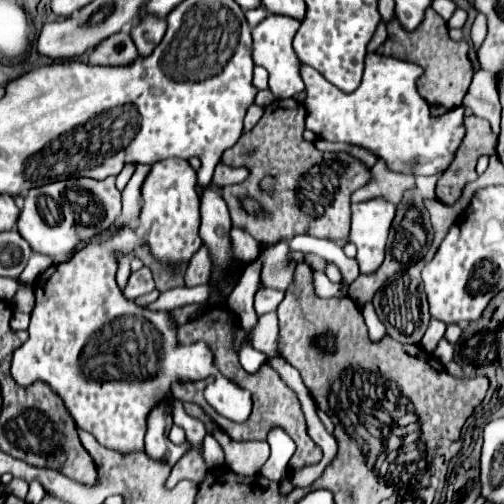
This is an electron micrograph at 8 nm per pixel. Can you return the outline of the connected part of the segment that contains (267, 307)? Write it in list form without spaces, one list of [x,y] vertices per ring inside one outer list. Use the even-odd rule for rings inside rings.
[[[258,288],[256,296],[254,296],[254,310],[258,316],[262,316],[266,312],[274,312],[282,300],[284,300],[282,292],[278,292],[274,288]]]

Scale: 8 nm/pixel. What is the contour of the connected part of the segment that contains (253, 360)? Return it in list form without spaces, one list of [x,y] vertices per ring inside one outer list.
[[[242,344],[238,356],[240,356],[240,364],[244,366],[246,372],[256,372],[262,366],[262,362],[266,362],[266,356],[262,352],[254,350],[252,344]]]

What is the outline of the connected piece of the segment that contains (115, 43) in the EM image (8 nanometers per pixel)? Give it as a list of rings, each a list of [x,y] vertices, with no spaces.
[[[122,30],[106,44],[100,44],[94,54],[90,56],[90,64],[94,66],[128,66],[138,58],[138,50],[134,48],[134,42],[130,38],[130,30]]]

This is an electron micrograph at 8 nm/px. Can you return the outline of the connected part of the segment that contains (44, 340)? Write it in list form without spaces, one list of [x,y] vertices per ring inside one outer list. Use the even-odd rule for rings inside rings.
[[[166,158],[152,166],[144,184],[142,184],[142,208],[138,216],[136,228],[120,228],[112,232],[108,238],[92,238],[86,248],[82,248],[74,260],[68,264],[50,266],[38,280],[34,280],[36,306],[30,316],[28,334],[30,338],[14,352],[12,358],[12,378],[20,386],[28,386],[36,380],[46,382],[66,404],[70,416],[76,420],[80,428],[90,432],[102,446],[112,448],[120,454],[132,454],[144,450],[144,436],[148,430],[148,416],[158,404],[166,404],[172,412],[174,424],[186,430],[186,440],[190,444],[184,454],[172,468],[166,481],[166,487],[172,489],[182,478],[188,478],[200,484],[206,478],[208,466],[202,458],[202,440],[206,436],[206,428],[200,420],[186,414],[180,400],[172,396],[172,384],[186,384],[206,380],[208,376],[216,376],[218,368],[214,364],[214,354],[204,342],[180,344],[178,328],[174,318],[168,312],[153,312],[138,307],[134,301],[125,298],[118,284],[118,254],[134,256],[136,248],[148,246],[150,254],[162,262],[176,268],[182,262],[190,262],[190,258],[202,246],[200,238],[200,214],[198,214],[198,192],[196,192],[196,170],[184,158]]]

